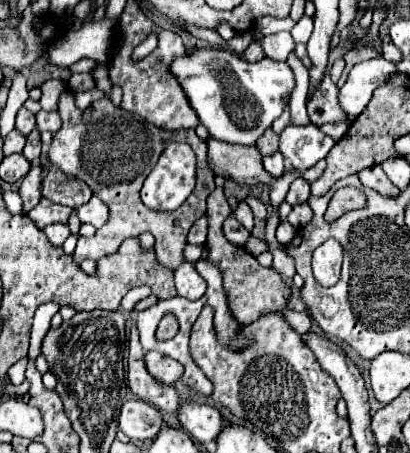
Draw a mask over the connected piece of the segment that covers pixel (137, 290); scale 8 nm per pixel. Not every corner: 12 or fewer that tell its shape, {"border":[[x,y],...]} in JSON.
{"border":[[147,285],[133,287],[121,301],[123,311],[133,309],[151,295]]}

